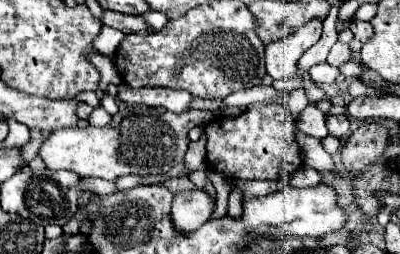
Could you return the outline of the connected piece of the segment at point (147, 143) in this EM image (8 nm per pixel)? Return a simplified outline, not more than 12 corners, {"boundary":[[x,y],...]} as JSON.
{"boundary":[[121,108],[103,128],[51,132],[51,172],[115,182],[165,174],[211,110]]}

